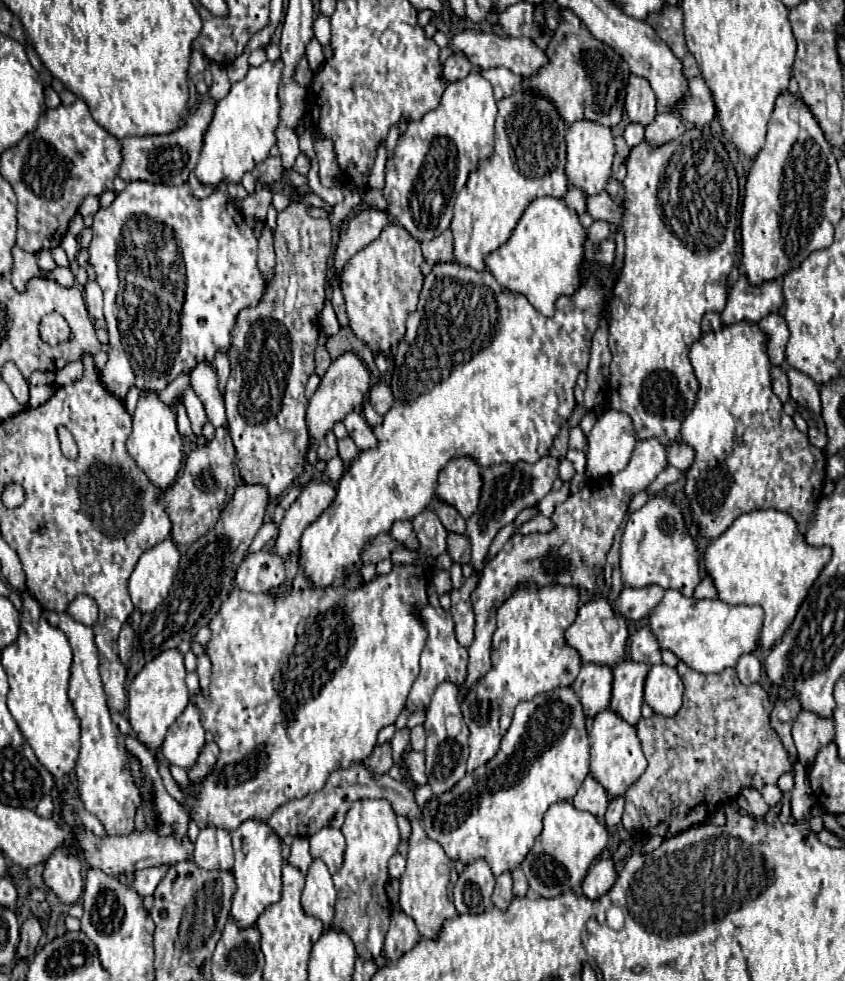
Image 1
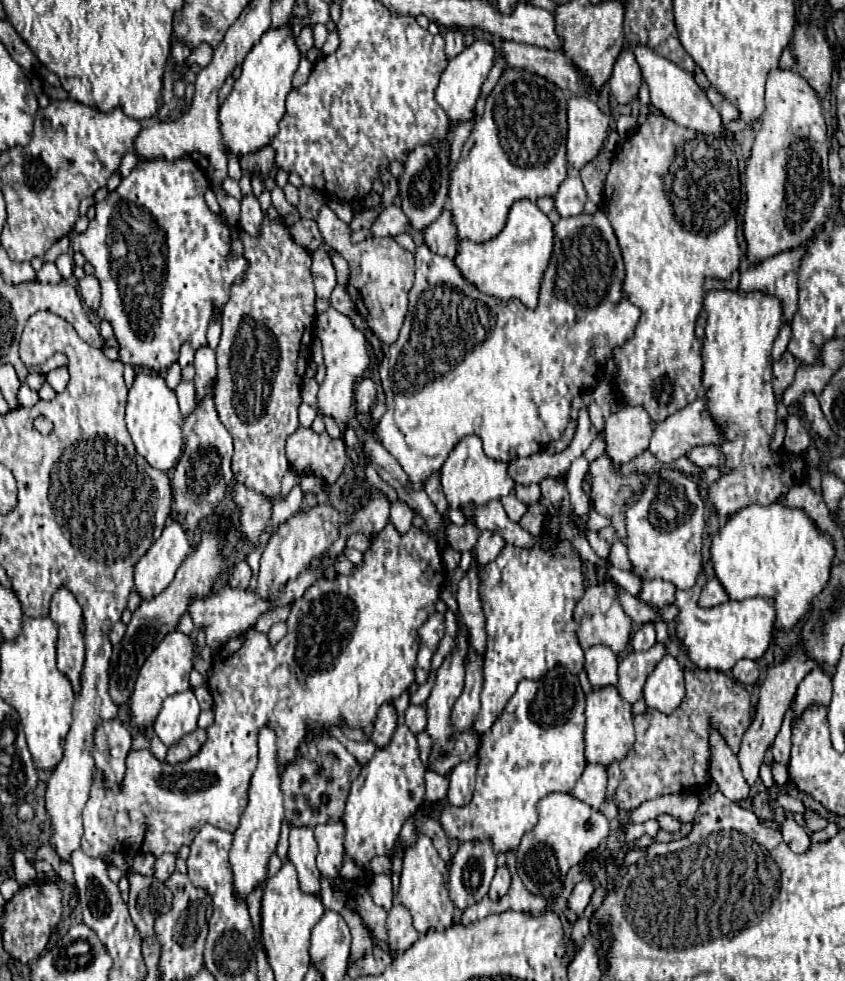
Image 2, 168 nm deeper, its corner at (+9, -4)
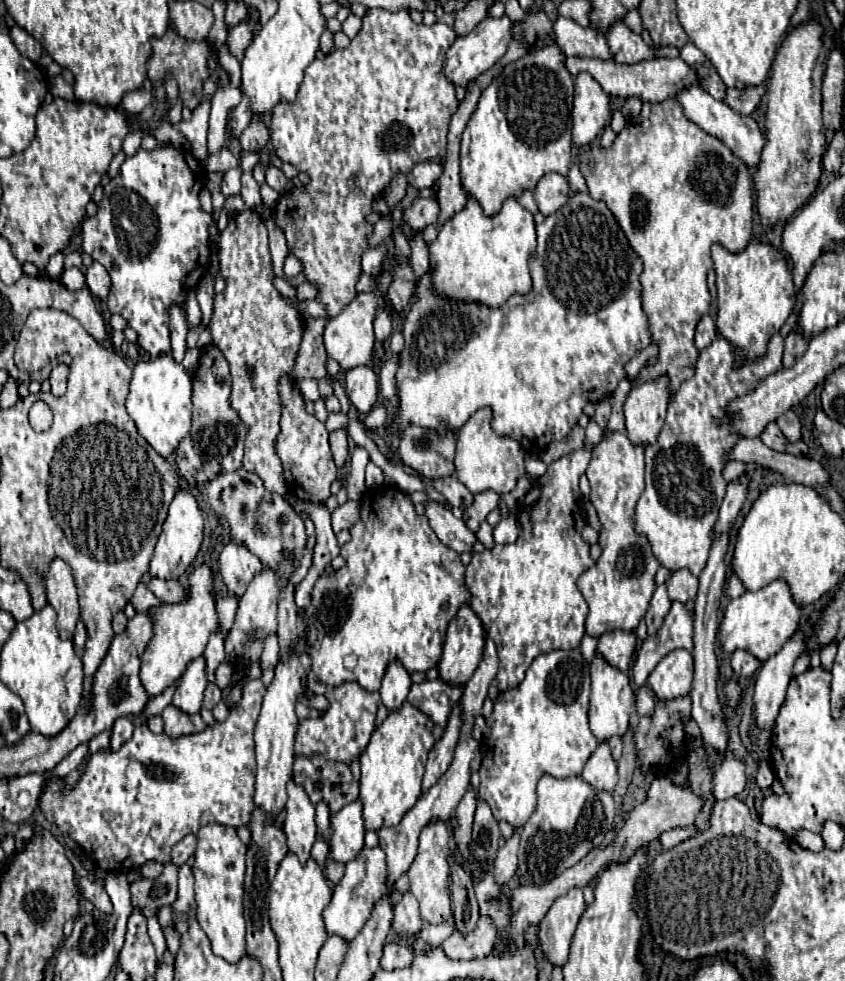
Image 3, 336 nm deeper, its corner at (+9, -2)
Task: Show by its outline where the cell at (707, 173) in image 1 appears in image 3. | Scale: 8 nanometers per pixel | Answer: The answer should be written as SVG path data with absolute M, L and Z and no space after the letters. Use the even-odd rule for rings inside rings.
M673 98L665 100L663 104L643 104L641 114L639 114L637 118L627 120L625 128L617 134L615 142L613 142L609 148L593 146L591 150L587 150L587 152L581 156L581 160L579 160L579 168L581 168L581 172L583 172L585 180L587 180L589 194L591 194L595 200L603 200L603 202L607 204L607 208L613 212L615 220L619 222L621 230L625 232L631 248L635 250L635 254L637 254L637 256L641 258L641 262L643 262L643 274L641 274L641 278L639 278L639 282L641 282L641 286L643 286L643 310L645 310L645 314L647 314L647 318L649 318L649 334L651 334L653 342L657 344L659 354L657 354L655 364L643 366L643 368L639 370L639 374L637 374L637 384L651 382L651 380L657 380L657 378L661 378L661 376L667 376L667 378L669 378L671 394L675 394L675 390L681 386L681 382L693 378L693 374L695 374L695 364L697 364L697 358L699 358L699 350L695 348L693 334L695 334L697 322L701 320L701 316L703 316L703 314L709 310L709 306L711 306L711 294L709 294L709 290L707 290L707 272L709 272L711 266L713 266L713 264L711 264L711 246L713 246L713 244L721 244L721 246L725 246L731 254L737 254L737 252L741 252L741 250L749 244L749 240L751 240L751 224L753 224L753 186L751 186L751 174L749 174L747 166L745 166L739 158L735 158L735 156L731 154L731 150L729 150L723 142L719 142L715 136L703 136L703 130L701 130L697 124L691 124L691 122L683 116L683 110L679 108L679 104L677 104ZM699 152L719 152L719 156L717 156L717 154L707 154L707 156L701 160L701 164L699 164L693 172L689 172L689 176L687 176L687 168L691 168L691 164L695 164L695 156L699 156ZM687 182L693 186L693 190L697 190L697 194L699 194L703 200L699 200L699 196L695 196L695 192L691 192L691 188L687 188Z

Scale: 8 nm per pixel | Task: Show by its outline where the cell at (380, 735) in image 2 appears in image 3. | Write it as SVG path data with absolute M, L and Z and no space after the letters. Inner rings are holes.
M389 664L385 676L383 676L383 684L381 684L381 700L385 704L385 708L389 712L395 712L403 706L407 694L411 688L411 678L407 672L403 672L401 664Z

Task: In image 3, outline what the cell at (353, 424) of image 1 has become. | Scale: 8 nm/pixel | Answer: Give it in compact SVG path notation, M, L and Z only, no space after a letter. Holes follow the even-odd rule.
M425 500L425 516L437 534L437 538L453 548L455 552L471 552L471 546L475 544L475 534L463 524L463 520L455 518L453 512L433 500Z

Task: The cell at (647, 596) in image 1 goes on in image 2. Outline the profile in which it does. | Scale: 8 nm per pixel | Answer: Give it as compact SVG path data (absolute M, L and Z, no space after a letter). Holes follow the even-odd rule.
M645 580L643 582L643 590L639 594L639 598L647 604L655 604L659 608L669 606L675 602L675 586L671 586L671 582L663 582L663 580Z

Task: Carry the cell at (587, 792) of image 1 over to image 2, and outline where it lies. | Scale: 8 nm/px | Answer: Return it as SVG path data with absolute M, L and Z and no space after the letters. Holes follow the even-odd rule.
M587 764L585 772L577 780L571 794L593 808L601 808L601 804L605 802L605 788L607 788L607 768L599 764Z

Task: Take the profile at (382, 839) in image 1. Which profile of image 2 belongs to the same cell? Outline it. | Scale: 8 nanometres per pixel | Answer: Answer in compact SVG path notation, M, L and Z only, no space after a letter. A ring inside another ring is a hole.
M399 724L395 728L395 734L393 734L391 742L385 748L375 750L373 758L367 764L361 766L361 774L355 778L355 782L351 786L347 808L345 808L345 814L343 814L343 822L345 822L345 828L347 828L347 836L345 836L347 860L351 858L367 870L369 860L373 856L389 854L393 850L403 822L423 804L423 798L425 798L425 780L423 780L423 776L425 776L425 772L427 772L427 766L419 758L419 746L417 746L415 734L407 728L407 724Z

